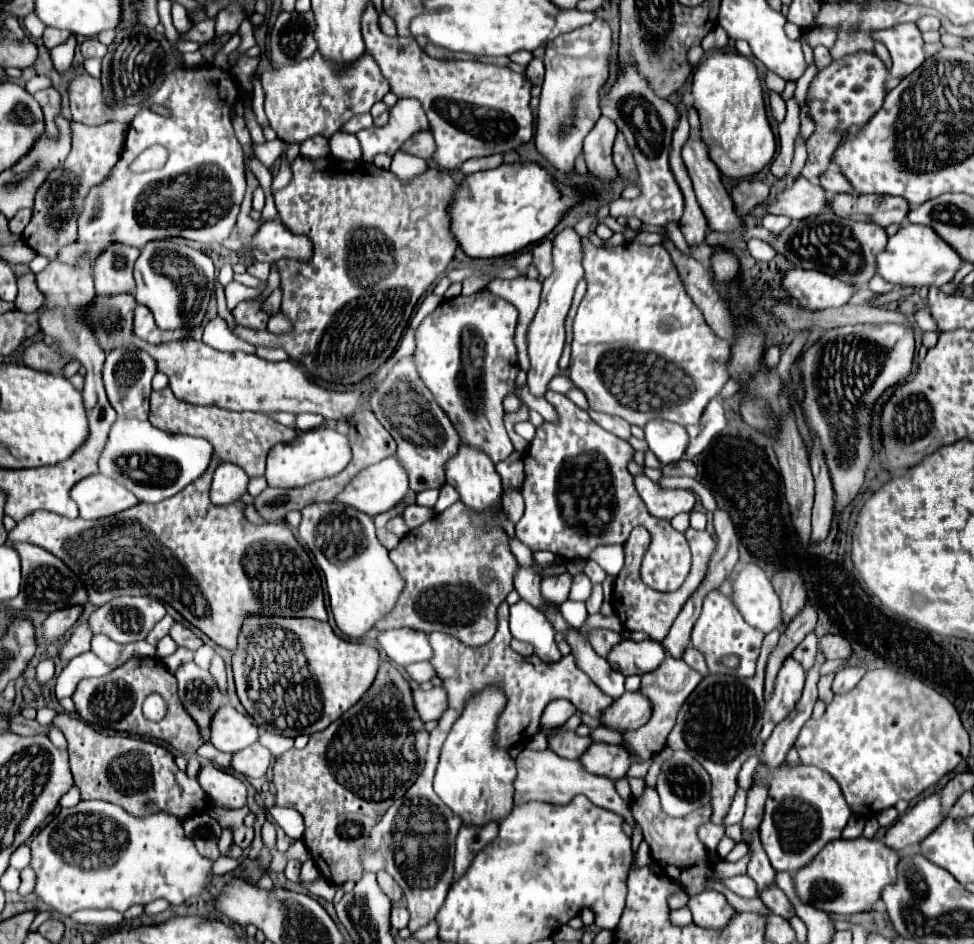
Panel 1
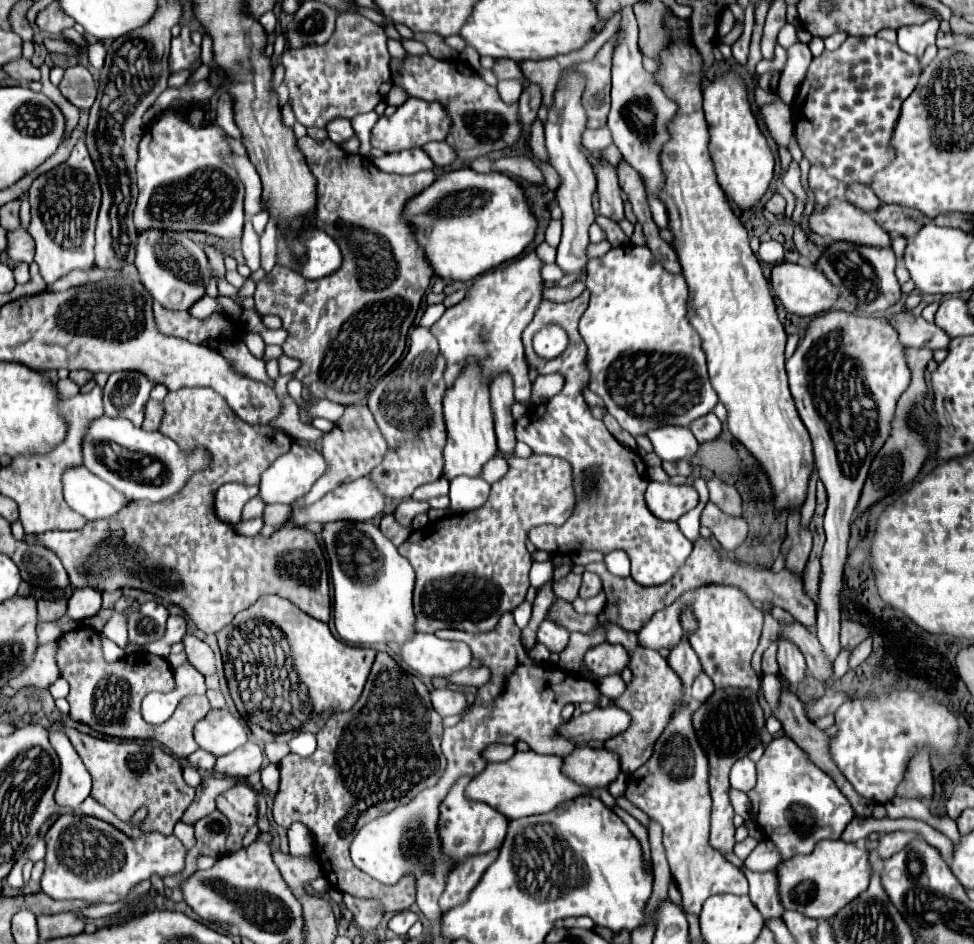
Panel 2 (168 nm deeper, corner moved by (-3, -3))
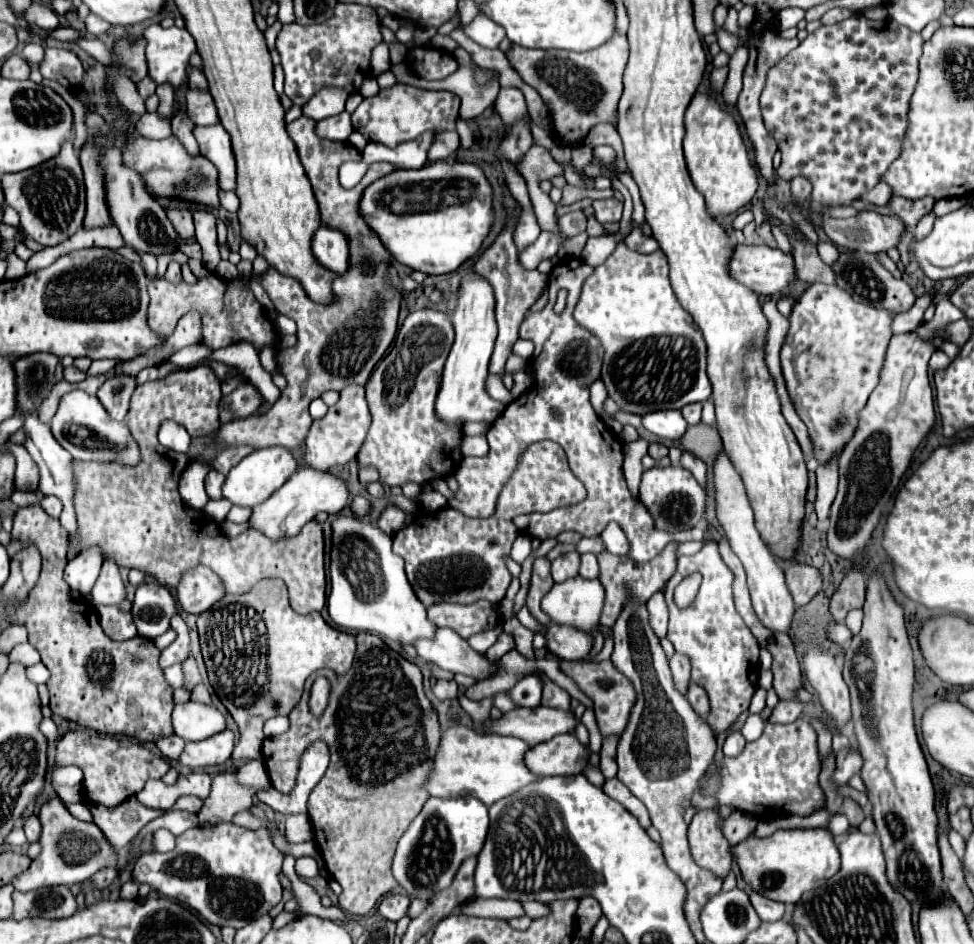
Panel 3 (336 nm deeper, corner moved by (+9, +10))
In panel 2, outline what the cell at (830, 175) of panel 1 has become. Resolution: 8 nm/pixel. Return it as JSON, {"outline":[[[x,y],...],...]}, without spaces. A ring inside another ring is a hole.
{"outline":[[[851,184],[845,188],[845,196],[851,204],[855,204],[857,208],[865,210],[865,212],[875,212],[883,202],[875,196],[875,192],[871,192],[871,188],[863,186],[863,184]]]}

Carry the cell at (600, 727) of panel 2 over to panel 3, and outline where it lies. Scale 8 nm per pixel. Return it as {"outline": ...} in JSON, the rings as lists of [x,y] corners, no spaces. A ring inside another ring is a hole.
{"outline":[[[535,707],[535,709],[515,709],[505,713],[499,721],[489,719],[487,729],[499,735],[519,737],[531,745],[545,743],[559,733],[573,733],[579,719],[573,711],[551,709],[551,707]]]}

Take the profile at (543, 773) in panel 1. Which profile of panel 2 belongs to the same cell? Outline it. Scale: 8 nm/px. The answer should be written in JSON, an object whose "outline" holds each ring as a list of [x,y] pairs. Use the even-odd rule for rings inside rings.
{"outline":[[[535,750],[527,752],[515,752],[505,762],[489,762],[483,772],[471,778],[471,784],[467,786],[467,798],[479,800],[501,812],[503,816],[511,818],[525,818],[531,814],[543,814],[553,810],[557,804],[577,798],[581,794],[591,794],[589,788],[575,784],[571,778],[567,778],[561,772],[563,758],[553,754],[537,754]]]}

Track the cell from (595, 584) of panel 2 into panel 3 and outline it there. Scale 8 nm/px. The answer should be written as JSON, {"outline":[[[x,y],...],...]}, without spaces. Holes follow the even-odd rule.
{"outline":[[[587,553],[587,555],[581,555],[581,569],[579,569],[579,575],[583,579],[595,579],[599,573],[599,567],[597,567],[597,559],[595,555]]]}

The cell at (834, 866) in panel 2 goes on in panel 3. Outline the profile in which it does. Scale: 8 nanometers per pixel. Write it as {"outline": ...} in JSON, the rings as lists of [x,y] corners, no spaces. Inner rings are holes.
{"outline":[[[827,829],[777,831],[765,839],[751,835],[743,843],[733,847],[733,855],[737,857],[743,879],[751,885],[753,891],[759,891],[767,899],[787,905],[799,903],[803,893],[821,887],[835,875],[835,871],[841,869],[837,841]]]}

